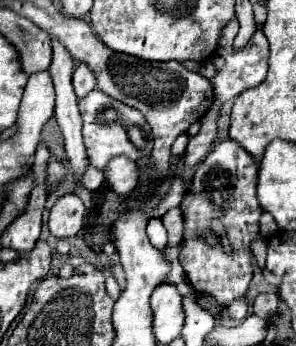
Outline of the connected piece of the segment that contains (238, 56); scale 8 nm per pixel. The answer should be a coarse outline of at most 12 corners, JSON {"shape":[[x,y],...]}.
{"shape":[[256,30],[234,52],[220,40],[226,66],[210,80],[226,104],[268,73],[268,40]]}

